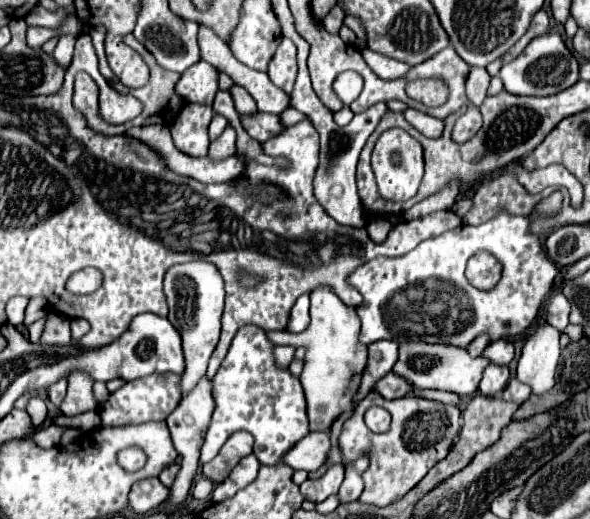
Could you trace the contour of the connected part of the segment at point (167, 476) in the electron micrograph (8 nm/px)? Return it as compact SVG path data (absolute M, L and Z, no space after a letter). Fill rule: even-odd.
M172 463L170 467L166 467L166 469L162 471L160 481L162 481L166 487L172 487L172 483L174 483L174 479L176 479L178 471L180 471L180 465L178 465L178 463Z

